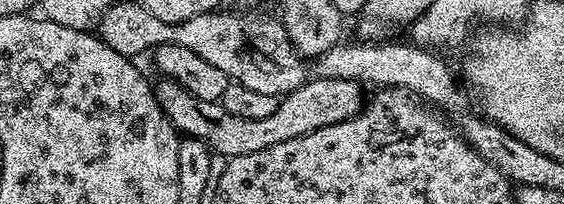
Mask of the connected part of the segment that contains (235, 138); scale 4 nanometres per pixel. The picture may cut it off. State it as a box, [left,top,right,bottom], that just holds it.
[154,78,366,158]

